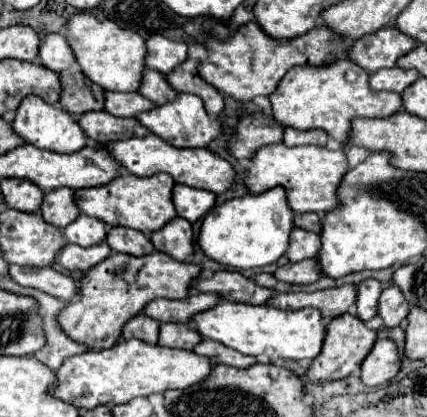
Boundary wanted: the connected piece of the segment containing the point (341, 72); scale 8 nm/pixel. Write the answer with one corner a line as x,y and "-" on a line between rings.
348,59
336,61
328,67
294,67
294,69
290,69
282,77
278,89
270,95
270,101
272,101
274,119
284,123
284,127
292,125
296,129
324,129
330,133
330,137
334,137
342,145
348,143
348,137
350,137
348,133
352,133
352,119
356,119
356,117
388,117
402,109
402,97
398,93
372,91
368,73

